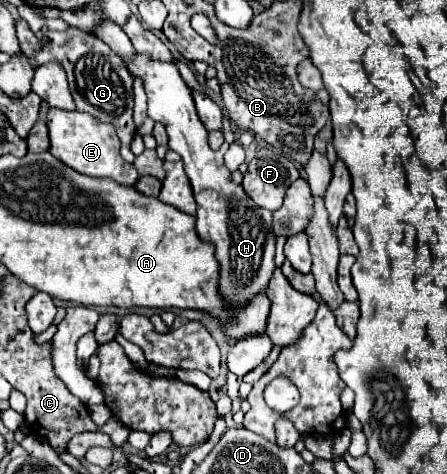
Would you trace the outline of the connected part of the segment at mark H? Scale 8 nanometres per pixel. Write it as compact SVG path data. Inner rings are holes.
M135 53L131 59L123 57L123 63L133 77L143 81L149 117L165 125L169 147L177 151L185 163L185 173L197 199L197 233L203 241L209 241L217 247L215 257L221 265L221 295L231 305L241 307L267 287L275 269L275 235L271 231L271 211L257 207L253 199L245 195L243 187L231 181L231 171L223 163L225 149L211 151L207 143L207 129L197 117L191 89L179 75L175 61L155 61L145 53Z

